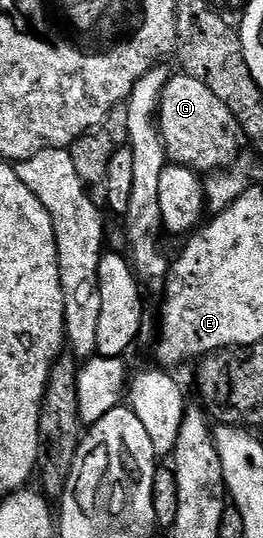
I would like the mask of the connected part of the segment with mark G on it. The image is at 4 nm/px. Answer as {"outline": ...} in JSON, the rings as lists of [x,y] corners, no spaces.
{"outline":[[[182,72],[168,77],[165,88],[159,97],[157,125],[163,138],[163,151],[167,153],[168,163],[176,166],[195,168],[199,165],[203,172],[230,166],[236,161],[240,139],[231,135],[236,129],[235,117],[201,84]]]}

